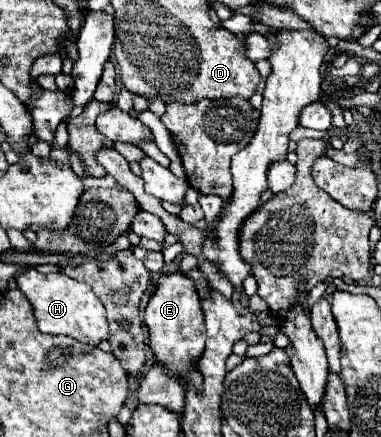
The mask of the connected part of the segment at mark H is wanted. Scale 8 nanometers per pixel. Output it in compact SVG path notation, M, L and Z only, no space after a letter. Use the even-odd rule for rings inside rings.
M25 268L17 274L17 286L29 298L33 306L33 314L37 320L37 328L45 334L65 334L83 344L99 346L99 342L109 338L105 308L101 300L95 296L91 286L85 282L77 282L67 278L65 274L39 274L35 268Z

